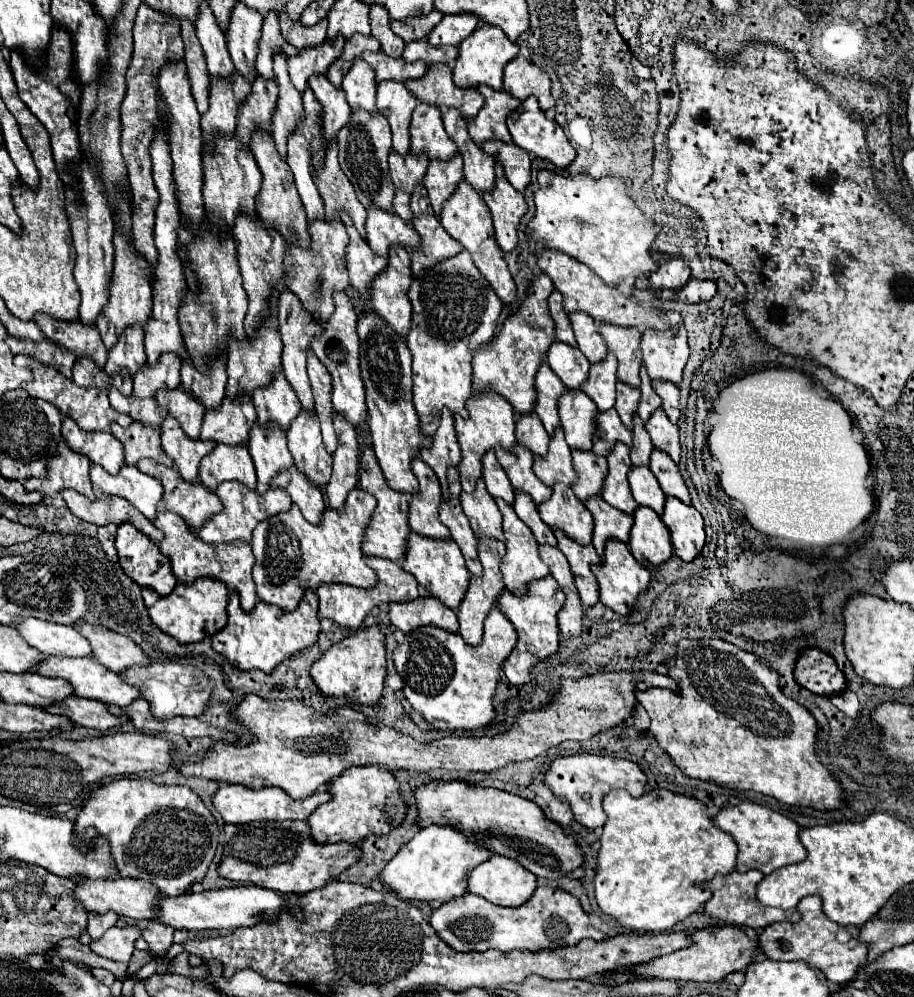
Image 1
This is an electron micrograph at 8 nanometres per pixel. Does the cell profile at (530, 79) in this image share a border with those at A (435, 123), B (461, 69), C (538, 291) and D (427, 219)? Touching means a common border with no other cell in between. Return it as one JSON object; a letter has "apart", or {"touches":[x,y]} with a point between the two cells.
{"A":"apart","B":{"touches":[503,71]},"C":"apart","D":"apart"}

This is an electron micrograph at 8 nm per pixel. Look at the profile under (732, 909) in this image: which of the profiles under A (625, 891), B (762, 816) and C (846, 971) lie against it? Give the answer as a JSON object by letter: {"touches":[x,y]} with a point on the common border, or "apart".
{"A":{"touches":[709,890]},"B":{"touches":[750,869]},"C":{"touches":[772,923]}}

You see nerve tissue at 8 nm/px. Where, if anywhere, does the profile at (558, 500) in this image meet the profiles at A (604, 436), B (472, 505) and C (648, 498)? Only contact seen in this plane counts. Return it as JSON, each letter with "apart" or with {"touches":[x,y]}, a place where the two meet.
{"A":"apart","B":"apart","C":"apart"}

